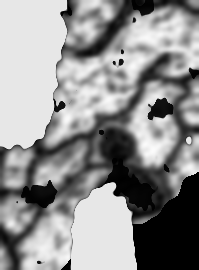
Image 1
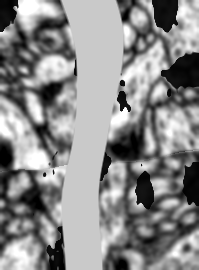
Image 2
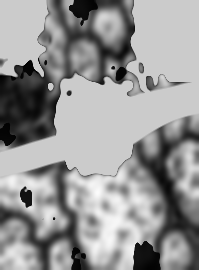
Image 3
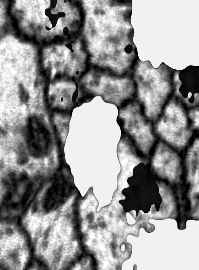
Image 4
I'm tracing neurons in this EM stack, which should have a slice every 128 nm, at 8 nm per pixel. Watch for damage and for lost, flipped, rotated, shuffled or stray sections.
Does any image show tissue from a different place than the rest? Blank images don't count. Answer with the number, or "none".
2

